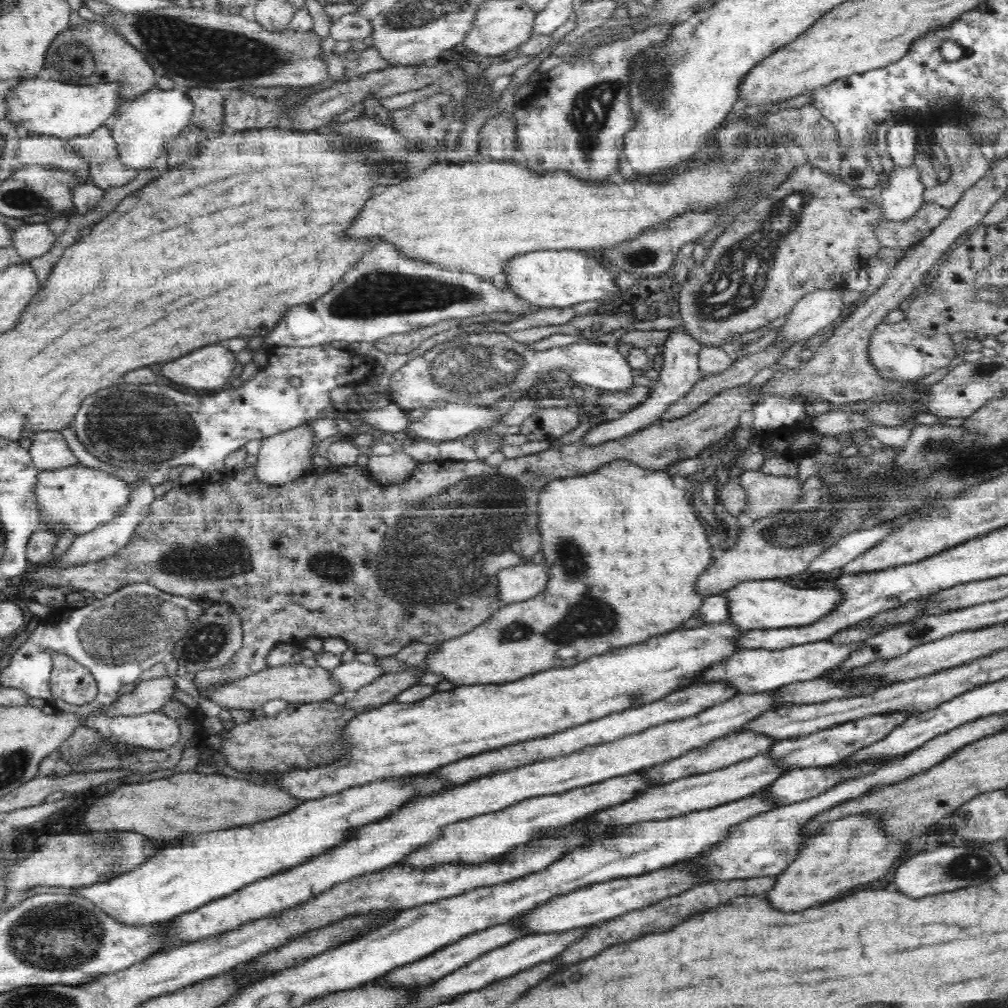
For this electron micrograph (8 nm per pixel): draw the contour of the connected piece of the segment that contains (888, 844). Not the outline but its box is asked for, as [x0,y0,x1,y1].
[765,812,906,912]

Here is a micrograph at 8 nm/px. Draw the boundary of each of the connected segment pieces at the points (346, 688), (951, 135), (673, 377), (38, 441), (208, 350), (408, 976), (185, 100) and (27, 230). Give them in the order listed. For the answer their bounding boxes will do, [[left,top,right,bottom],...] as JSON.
[[327,661,382,705],[923,125,989,207],[578,327,704,446],[29,431,79,471],[162,344,236,391],[375,921,525,986],[108,86,193,171],[12,223,57,261]]

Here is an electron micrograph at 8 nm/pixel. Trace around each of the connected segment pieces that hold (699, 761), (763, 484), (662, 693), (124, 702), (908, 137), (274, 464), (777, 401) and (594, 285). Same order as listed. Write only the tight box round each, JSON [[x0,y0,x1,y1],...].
[[637,732,777,784],[736,470,802,521],[270,591,747,801],[105,675,177,716],[887,123,917,166],[252,426,314,486],[752,398,806,435],[502,249,618,308]]

